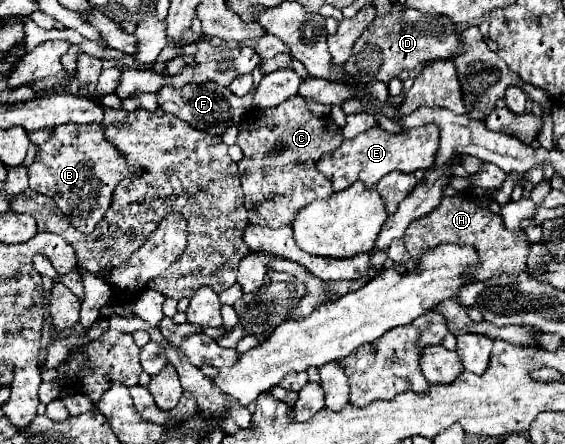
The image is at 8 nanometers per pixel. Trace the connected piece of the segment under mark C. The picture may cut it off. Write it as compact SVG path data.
M289 96L285 104L273 108L249 110L237 136L237 146L243 150L239 174L249 220L257 226L279 228L291 224L299 208L317 198L329 198L333 188L313 164L333 152L333 148L339 148L341 140L341 128L329 116L319 118L311 114L301 96Z

